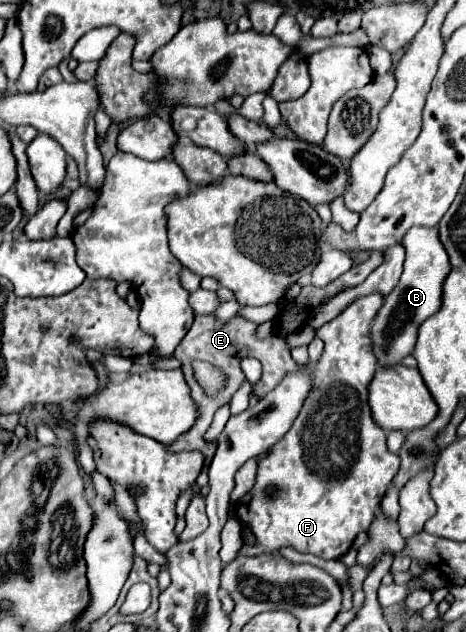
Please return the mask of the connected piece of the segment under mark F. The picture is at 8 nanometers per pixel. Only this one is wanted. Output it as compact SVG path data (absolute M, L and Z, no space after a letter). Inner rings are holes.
M369 294L369 296L357 298L357 300L355 300L353 304L349 304L349 306L347 306L347 308L345 308L345 310L343 310L335 320L331 320L331 322L323 324L321 328L317 328L317 336L325 342L323 356L321 356L321 360L319 360L317 366L315 366L317 388L311 390L311 394L309 394L309 398L305 400L305 404L303 404L303 408L301 408L297 420L295 420L295 424L291 426L291 430L289 430L289 432L279 440L279 444L275 444L275 446L271 448L271 452L269 452L265 458L259 460L257 476L255 476L255 484L253 484L253 488L249 490L247 496L243 496L243 498L235 504L235 512L237 512L237 518L239 518L241 526L247 528L247 530L255 536L255 544L247 544L247 542L243 544L243 548L239 550L241 556L273 554L273 552L277 552L277 550L289 546L289 548L295 548L295 550L301 552L301 554L309 552L309 554L321 556L321 558L325 558L325 560L341 558L341 556L351 548L355 536L357 536L359 532L369 530L369 526L373 524L375 514L381 510L381 500L383 500L383 496L385 496L385 492L387 492L387 488L389 488L393 476L395 476L397 470L399 470L399 456L393 454L393 452L389 452L389 448L387 448L387 444L385 444L385 432L383 432L383 430L373 422L373 418L371 418L371 410L369 410L369 404L367 404L367 386L369 386L369 382L371 382L371 378L373 378L373 374L375 374L375 370L377 370L377 360L375 360L373 348L371 348L371 334L369 334L369 332L371 332L371 320L375 320L375 316L377 316L377 312L379 312L381 306L383 306L383 298L381 298L381 294ZM305 450L311 450L311 466L307 464ZM267 486L277 486L277 488L279 488L279 494L273 496L273 498L269 498L269 496L265 494L265 488L267 488Z

